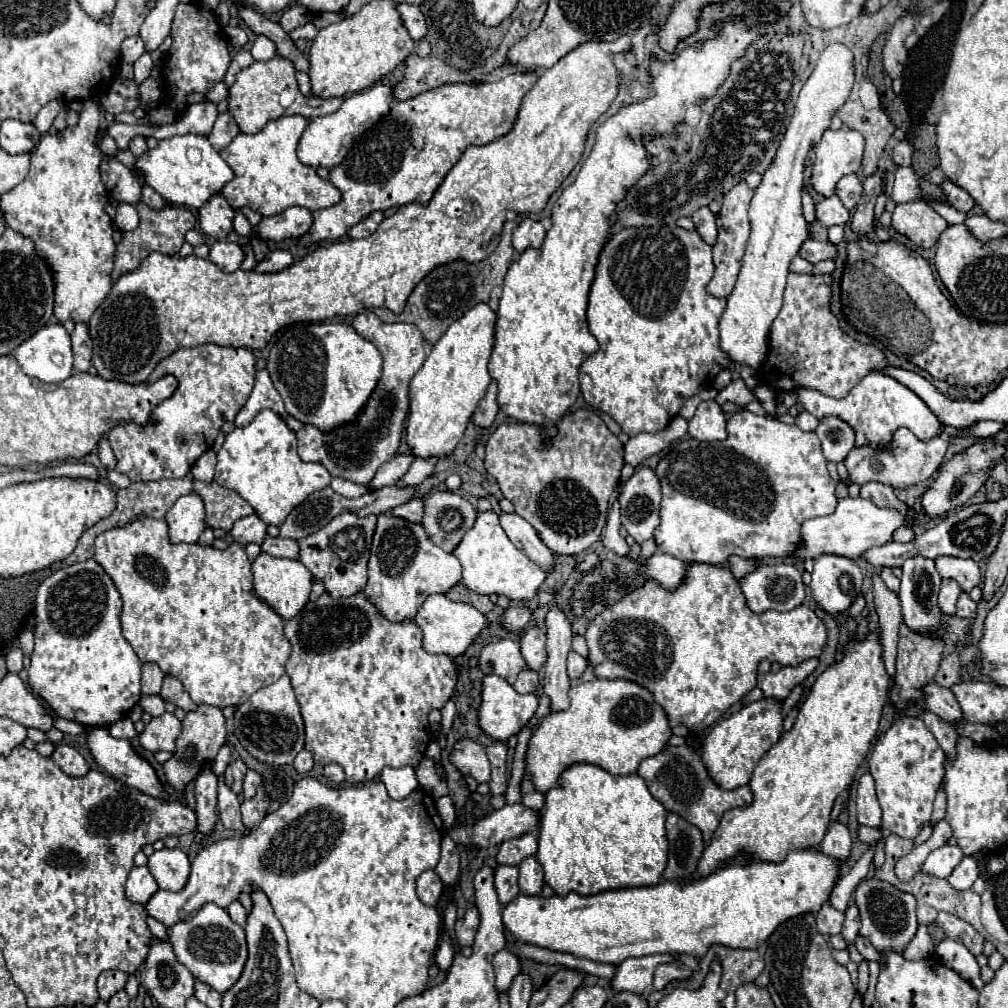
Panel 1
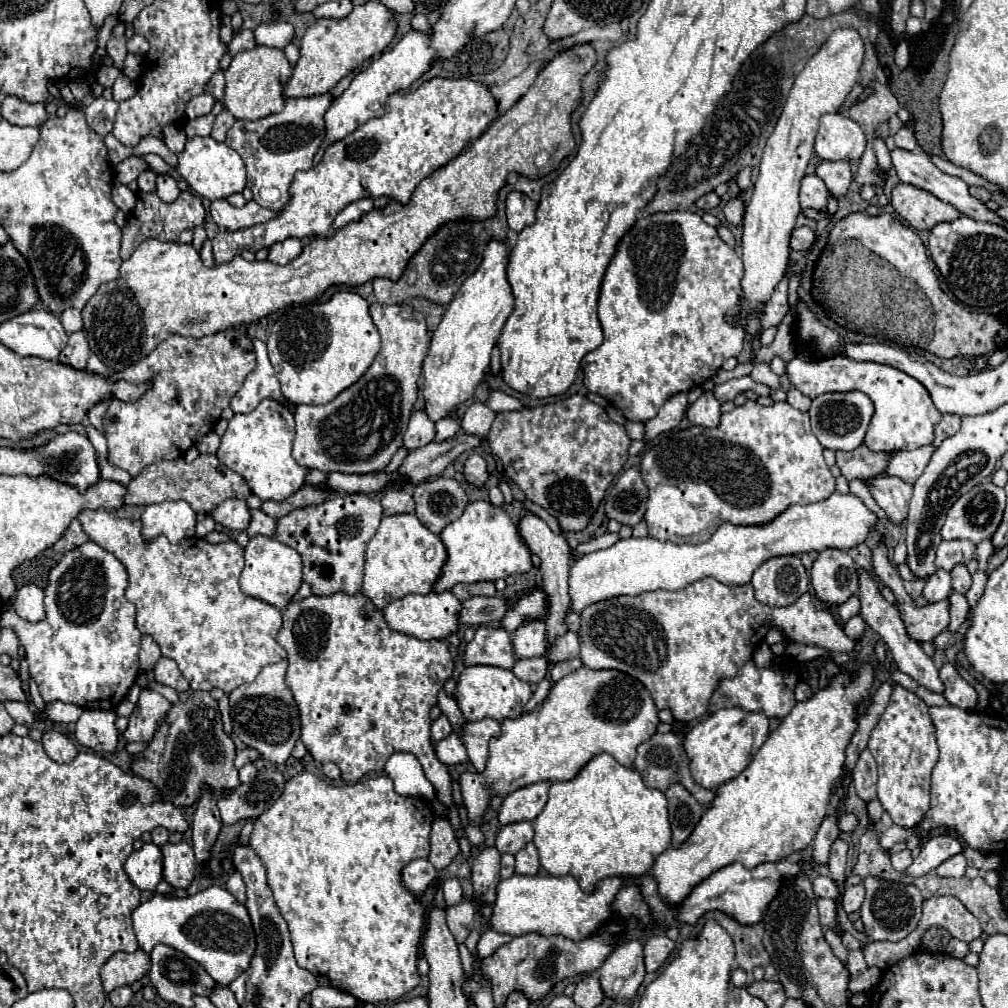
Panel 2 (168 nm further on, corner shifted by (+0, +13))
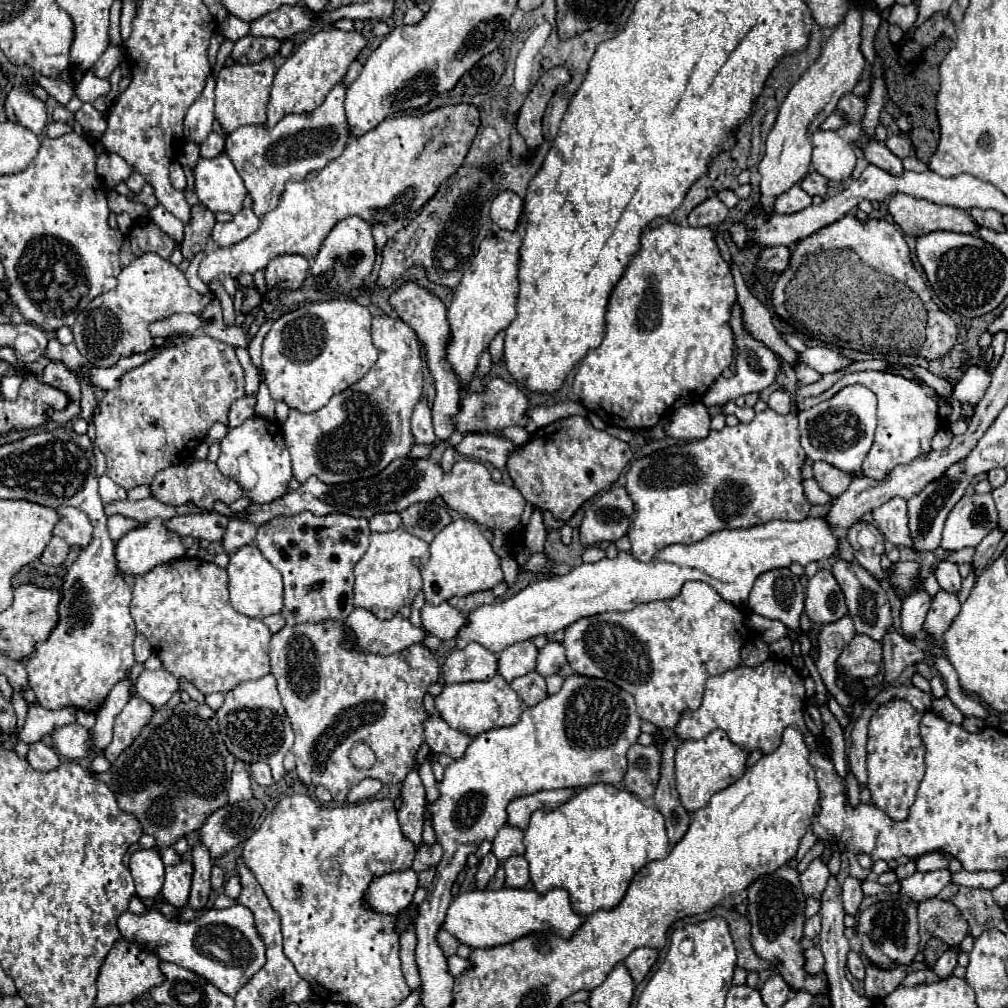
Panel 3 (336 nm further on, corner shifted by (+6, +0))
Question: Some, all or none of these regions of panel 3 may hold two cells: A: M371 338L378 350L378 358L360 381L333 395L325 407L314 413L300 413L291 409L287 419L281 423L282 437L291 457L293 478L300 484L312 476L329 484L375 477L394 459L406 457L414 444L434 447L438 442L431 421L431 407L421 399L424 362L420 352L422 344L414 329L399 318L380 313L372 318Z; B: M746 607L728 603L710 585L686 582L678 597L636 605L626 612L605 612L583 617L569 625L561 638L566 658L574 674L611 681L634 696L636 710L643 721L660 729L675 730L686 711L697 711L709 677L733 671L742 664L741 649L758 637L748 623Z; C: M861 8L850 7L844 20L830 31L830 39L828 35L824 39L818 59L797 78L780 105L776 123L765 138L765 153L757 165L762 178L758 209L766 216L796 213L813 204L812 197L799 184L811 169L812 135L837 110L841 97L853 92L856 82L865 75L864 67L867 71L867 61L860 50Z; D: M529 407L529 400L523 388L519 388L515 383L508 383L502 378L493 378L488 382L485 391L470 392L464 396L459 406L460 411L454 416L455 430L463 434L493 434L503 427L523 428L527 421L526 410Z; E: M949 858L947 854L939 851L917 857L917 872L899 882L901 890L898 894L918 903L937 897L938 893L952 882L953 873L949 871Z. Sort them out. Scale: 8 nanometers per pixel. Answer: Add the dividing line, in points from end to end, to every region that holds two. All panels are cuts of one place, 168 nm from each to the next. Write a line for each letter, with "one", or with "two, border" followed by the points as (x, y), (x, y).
A: two, border (421, 399), (413, 407), (410, 418), (410, 432), (414, 443)
B: one
C: two, border (798, 184), (793, 184), (775, 199), (773, 205), (775, 212)
D: one
E: two, border (948, 869), (941, 868), (927, 872), (917, 872)

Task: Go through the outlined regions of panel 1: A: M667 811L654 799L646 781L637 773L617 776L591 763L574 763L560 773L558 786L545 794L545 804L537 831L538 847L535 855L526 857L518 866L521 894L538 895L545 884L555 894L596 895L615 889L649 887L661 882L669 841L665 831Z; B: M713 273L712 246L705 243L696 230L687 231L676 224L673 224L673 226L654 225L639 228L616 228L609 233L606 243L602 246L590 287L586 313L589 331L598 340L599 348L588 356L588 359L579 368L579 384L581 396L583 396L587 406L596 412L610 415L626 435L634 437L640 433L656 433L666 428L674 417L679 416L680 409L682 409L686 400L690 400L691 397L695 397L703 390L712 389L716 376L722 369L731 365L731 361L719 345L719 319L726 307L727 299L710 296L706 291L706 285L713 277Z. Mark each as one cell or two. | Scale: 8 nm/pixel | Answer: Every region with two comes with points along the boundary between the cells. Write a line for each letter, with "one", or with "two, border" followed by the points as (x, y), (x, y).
A: two, border (535, 855), (543, 869), (543, 880), (545, 883)
B: one

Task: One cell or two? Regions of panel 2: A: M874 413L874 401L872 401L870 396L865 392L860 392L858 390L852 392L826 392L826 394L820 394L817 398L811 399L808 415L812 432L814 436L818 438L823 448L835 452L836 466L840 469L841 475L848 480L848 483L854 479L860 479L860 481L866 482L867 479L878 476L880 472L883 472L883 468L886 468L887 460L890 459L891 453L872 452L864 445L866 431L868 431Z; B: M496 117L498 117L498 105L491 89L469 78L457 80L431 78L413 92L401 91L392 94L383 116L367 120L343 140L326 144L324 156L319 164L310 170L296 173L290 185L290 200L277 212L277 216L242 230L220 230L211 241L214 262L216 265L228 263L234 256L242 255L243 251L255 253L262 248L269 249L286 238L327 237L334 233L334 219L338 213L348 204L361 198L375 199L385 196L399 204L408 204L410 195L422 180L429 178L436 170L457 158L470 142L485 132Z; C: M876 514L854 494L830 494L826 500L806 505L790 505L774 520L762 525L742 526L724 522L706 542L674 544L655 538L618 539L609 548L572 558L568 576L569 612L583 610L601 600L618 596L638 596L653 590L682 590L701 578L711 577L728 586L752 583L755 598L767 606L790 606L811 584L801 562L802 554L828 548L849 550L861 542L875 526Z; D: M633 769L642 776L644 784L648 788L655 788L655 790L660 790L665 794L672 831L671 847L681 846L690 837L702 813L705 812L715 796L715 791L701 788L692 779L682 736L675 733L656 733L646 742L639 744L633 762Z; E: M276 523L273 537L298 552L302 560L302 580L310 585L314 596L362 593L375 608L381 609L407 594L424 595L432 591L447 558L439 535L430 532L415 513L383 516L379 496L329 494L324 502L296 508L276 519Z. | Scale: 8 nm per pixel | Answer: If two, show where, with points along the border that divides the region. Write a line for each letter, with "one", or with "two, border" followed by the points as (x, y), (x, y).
A: two, border (863, 443), (853, 450), (837, 450), (835, 452)
B: one
C: two, border (799, 555), (775, 555), (766, 559), (751, 575), (751, 582)
D: two, border (663, 793), (672, 783), (679, 783), (705, 808)
E: two, border (383, 516), (375, 533), (368, 540), (365, 547), (361, 592)

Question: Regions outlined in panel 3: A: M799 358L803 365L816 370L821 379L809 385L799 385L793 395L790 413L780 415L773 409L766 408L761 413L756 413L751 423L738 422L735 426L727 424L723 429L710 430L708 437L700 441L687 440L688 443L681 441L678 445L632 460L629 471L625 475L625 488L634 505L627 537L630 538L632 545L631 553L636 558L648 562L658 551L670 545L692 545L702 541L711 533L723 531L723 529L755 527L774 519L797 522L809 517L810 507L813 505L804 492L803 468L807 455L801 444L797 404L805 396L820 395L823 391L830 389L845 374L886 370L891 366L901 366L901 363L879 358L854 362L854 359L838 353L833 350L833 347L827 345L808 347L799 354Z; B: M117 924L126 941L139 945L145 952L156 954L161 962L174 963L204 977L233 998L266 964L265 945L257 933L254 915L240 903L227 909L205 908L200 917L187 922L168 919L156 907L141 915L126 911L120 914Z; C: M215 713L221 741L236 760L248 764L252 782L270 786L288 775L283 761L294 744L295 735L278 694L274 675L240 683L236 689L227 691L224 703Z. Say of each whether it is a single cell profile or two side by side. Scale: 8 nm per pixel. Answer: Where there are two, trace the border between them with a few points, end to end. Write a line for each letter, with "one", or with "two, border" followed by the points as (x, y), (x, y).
A: two, border (854, 362), (844, 368), (821, 376)
B: one
C: two, border (248, 765), (256, 761), (264, 762), (269, 767), (270, 775), (275, 781)

